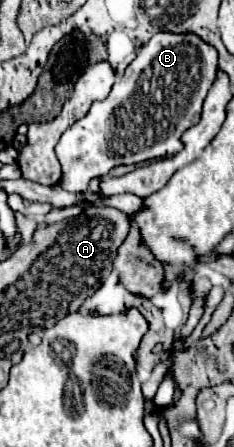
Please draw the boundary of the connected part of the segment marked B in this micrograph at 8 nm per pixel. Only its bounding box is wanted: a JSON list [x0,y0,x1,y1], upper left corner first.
[55,32,217,192]

